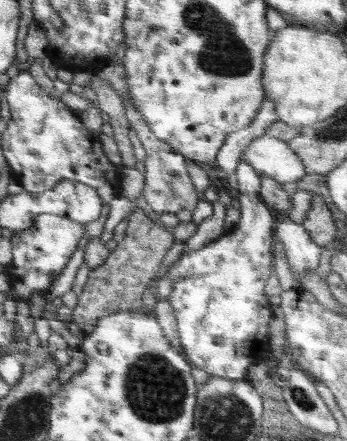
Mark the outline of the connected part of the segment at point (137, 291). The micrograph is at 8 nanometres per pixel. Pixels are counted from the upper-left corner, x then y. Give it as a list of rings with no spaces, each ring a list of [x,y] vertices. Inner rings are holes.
[[[148,211],[134,212],[129,219],[123,240],[111,251],[105,263],[88,273],[88,280],[78,296],[78,303],[72,313],[77,326],[86,336],[93,332],[100,319],[118,313],[119,310],[139,311],[143,306],[143,288],[153,280],[163,262],[167,250],[176,241],[172,230],[166,228]]]

